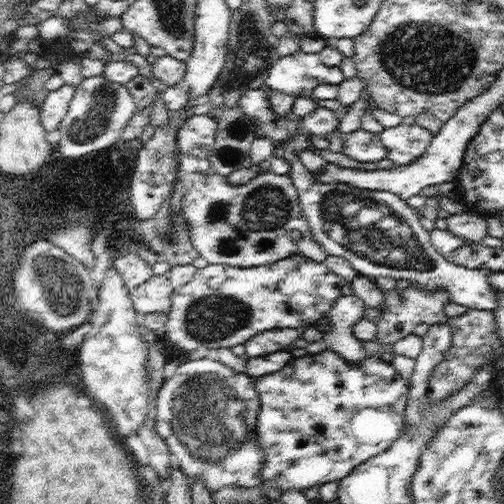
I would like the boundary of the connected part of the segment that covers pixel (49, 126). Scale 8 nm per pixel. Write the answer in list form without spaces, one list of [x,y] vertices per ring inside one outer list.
[[[63,84],[61,88],[53,90],[53,92],[47,92],[39,112],[41,112],[41,126],[51,132],[51,130],[57,130],[61,120],[65,118],[67,110],[69,110],[69,104],[73,100],[73,94],[75,94],[75,88],[77,86],[69,86],[69,84]]]

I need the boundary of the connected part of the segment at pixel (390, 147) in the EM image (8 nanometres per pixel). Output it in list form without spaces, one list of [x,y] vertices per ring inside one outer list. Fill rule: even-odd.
[[[413,124],[413,126],[395,126],[395,128],[383,128],[379,134],[379,142],[387,152],[387,160],[393,162],[393,166],[407,166],[413,164],[429,146],[433,136]]]

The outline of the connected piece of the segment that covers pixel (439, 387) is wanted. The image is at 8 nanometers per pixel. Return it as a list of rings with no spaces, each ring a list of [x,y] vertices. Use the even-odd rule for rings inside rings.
[[[467,308],[467,312],[463,312],[461,316],[449,318],[447,324],[449,324],[453,340],[443,362],[439,362],[439,366],[435,366],[435,372],[431,374],[429,394],[433,400],[449,398],[451,394],[467,386],[467,382],[475,376],[477,366],[491,364],[491,350],[499,348],[499,334],[497,334],[497,326],[495,326],[495,318],[491,310]]]

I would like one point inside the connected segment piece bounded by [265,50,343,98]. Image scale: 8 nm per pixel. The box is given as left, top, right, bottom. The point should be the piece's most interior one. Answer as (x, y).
(299, 71)

